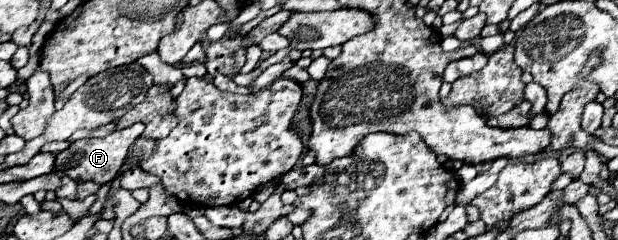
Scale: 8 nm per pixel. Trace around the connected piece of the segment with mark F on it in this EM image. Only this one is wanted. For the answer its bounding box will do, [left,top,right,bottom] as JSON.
[55,124,145,184]

